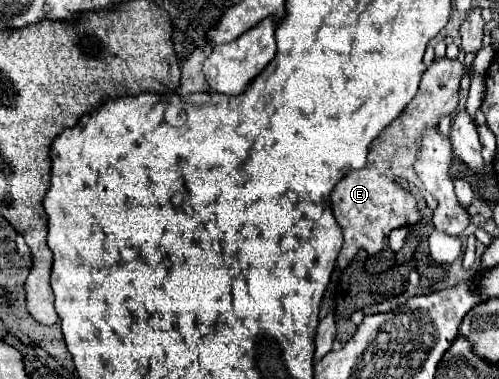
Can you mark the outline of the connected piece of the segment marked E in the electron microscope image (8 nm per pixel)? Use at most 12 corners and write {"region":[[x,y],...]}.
{"region":[[433,60],[367,166],[331,192],[337,268],[415,226],[417,144],[455,114],[465,66]]}

